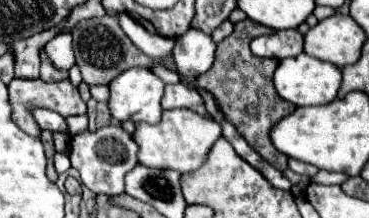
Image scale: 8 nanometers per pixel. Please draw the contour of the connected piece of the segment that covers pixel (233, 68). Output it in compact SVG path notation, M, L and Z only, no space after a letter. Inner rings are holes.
M251 19L239 21L235 25L235 31L225 37L219 45L217 45L217 53L215 53L215 63L209 71L205 71L203 75L199 75L199 79L195 79L195 87L203 87L207 91L211 91L219 105L223 107L223 113L227 117L227 121L231 121L237 131L245 137L245 141L265 159L269 161L273 167L277 167L279 171L287 169L287 155L283 155L281 151L275 149L275 145L271 143L271 127L275 123L279 123L285 115L291 115L295 111L295 105L281 99L275 91L273 85L273 73L279 65L279 59L263 59L263 57L255 57L249 49L249 43L257 37L257 35L267 35L267 33L275 33L271 27L259 25Z

